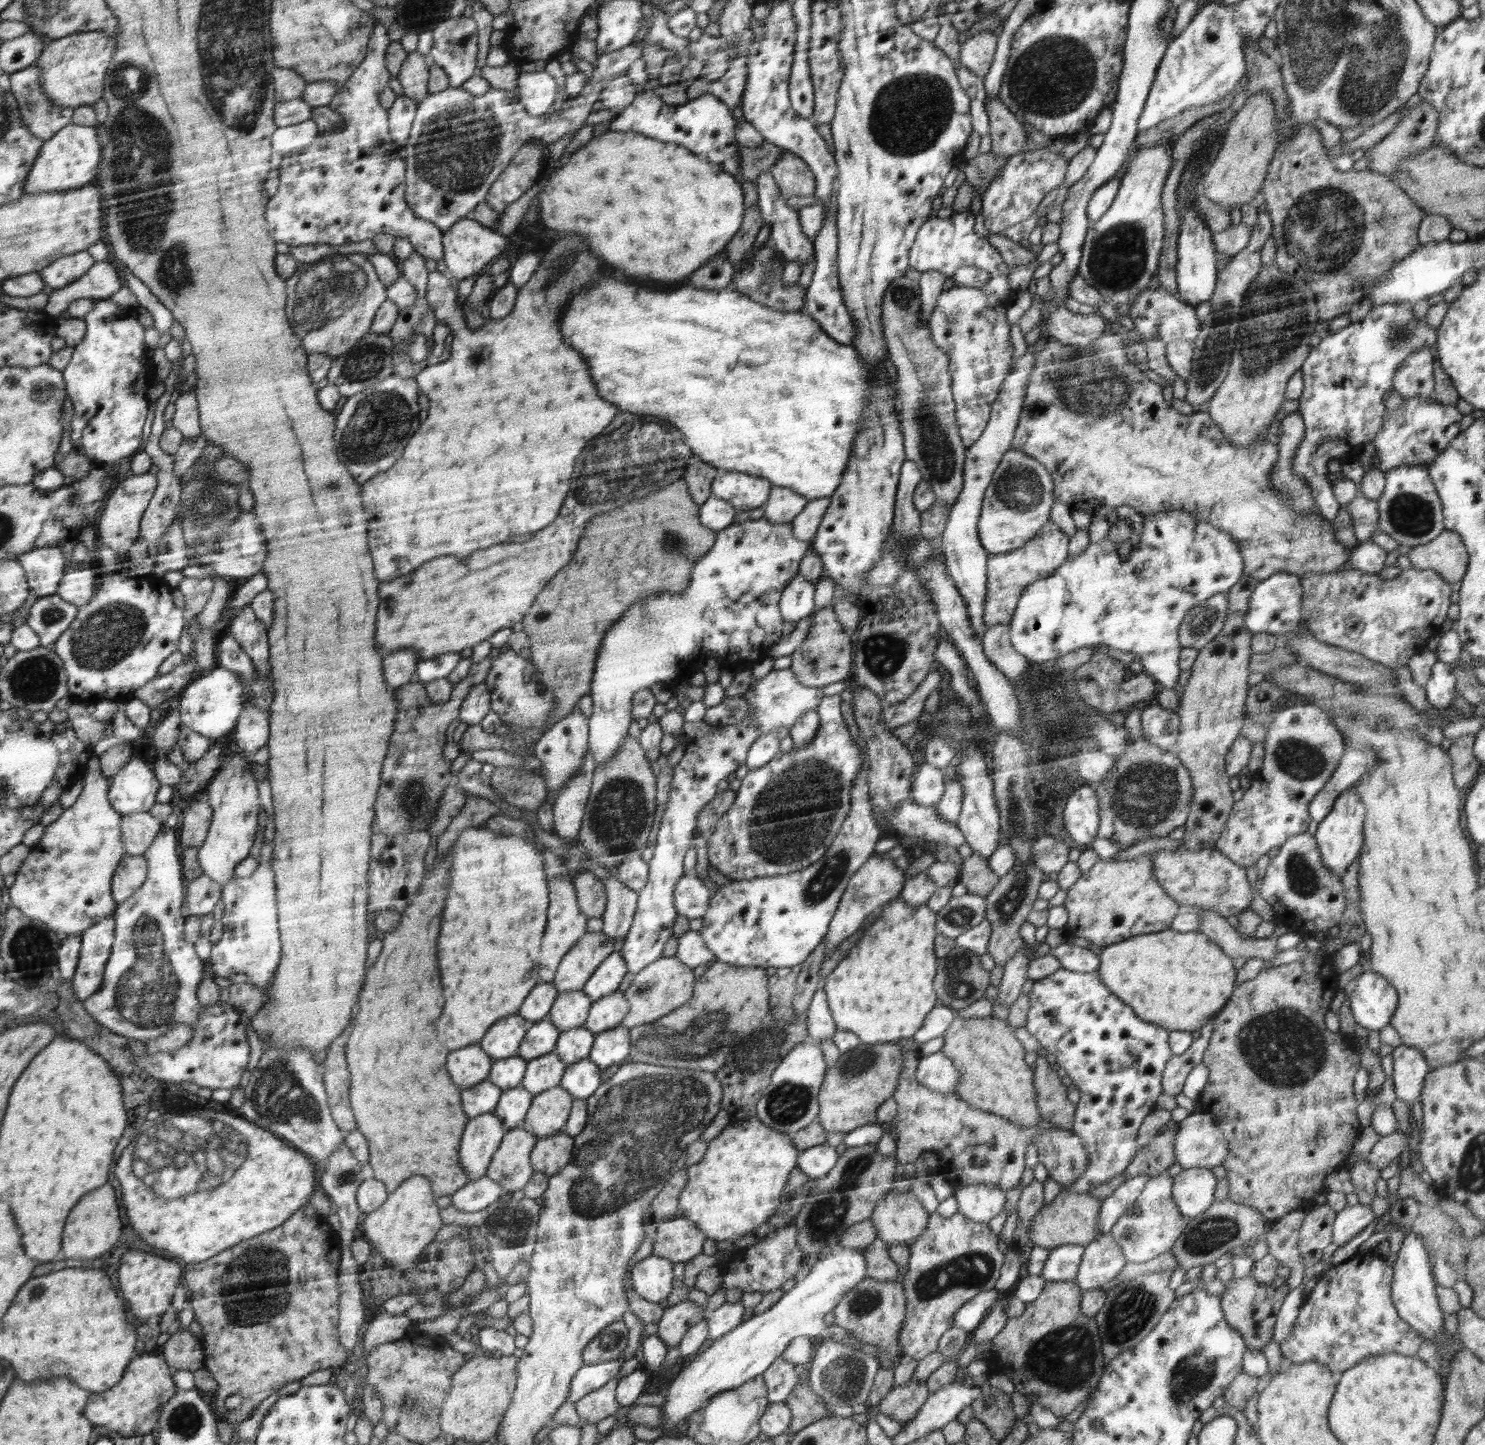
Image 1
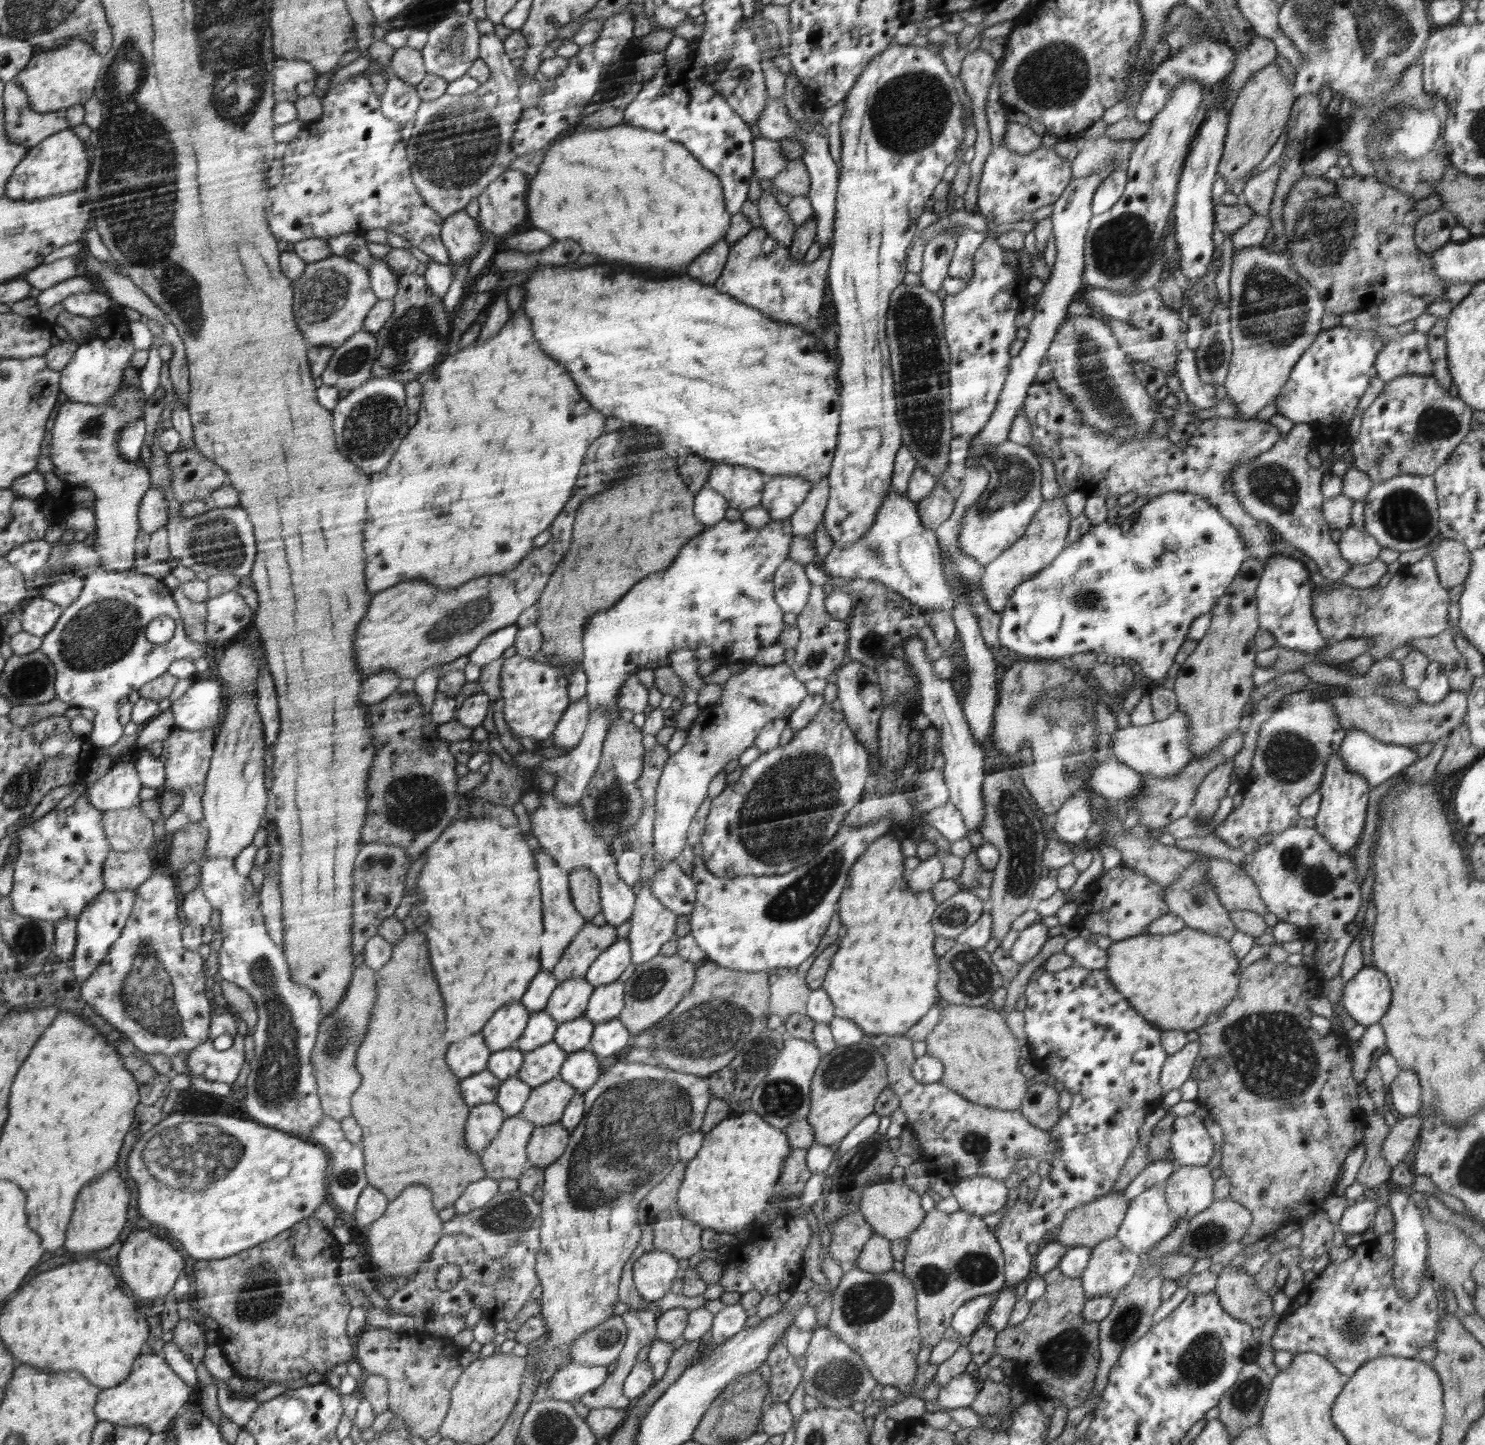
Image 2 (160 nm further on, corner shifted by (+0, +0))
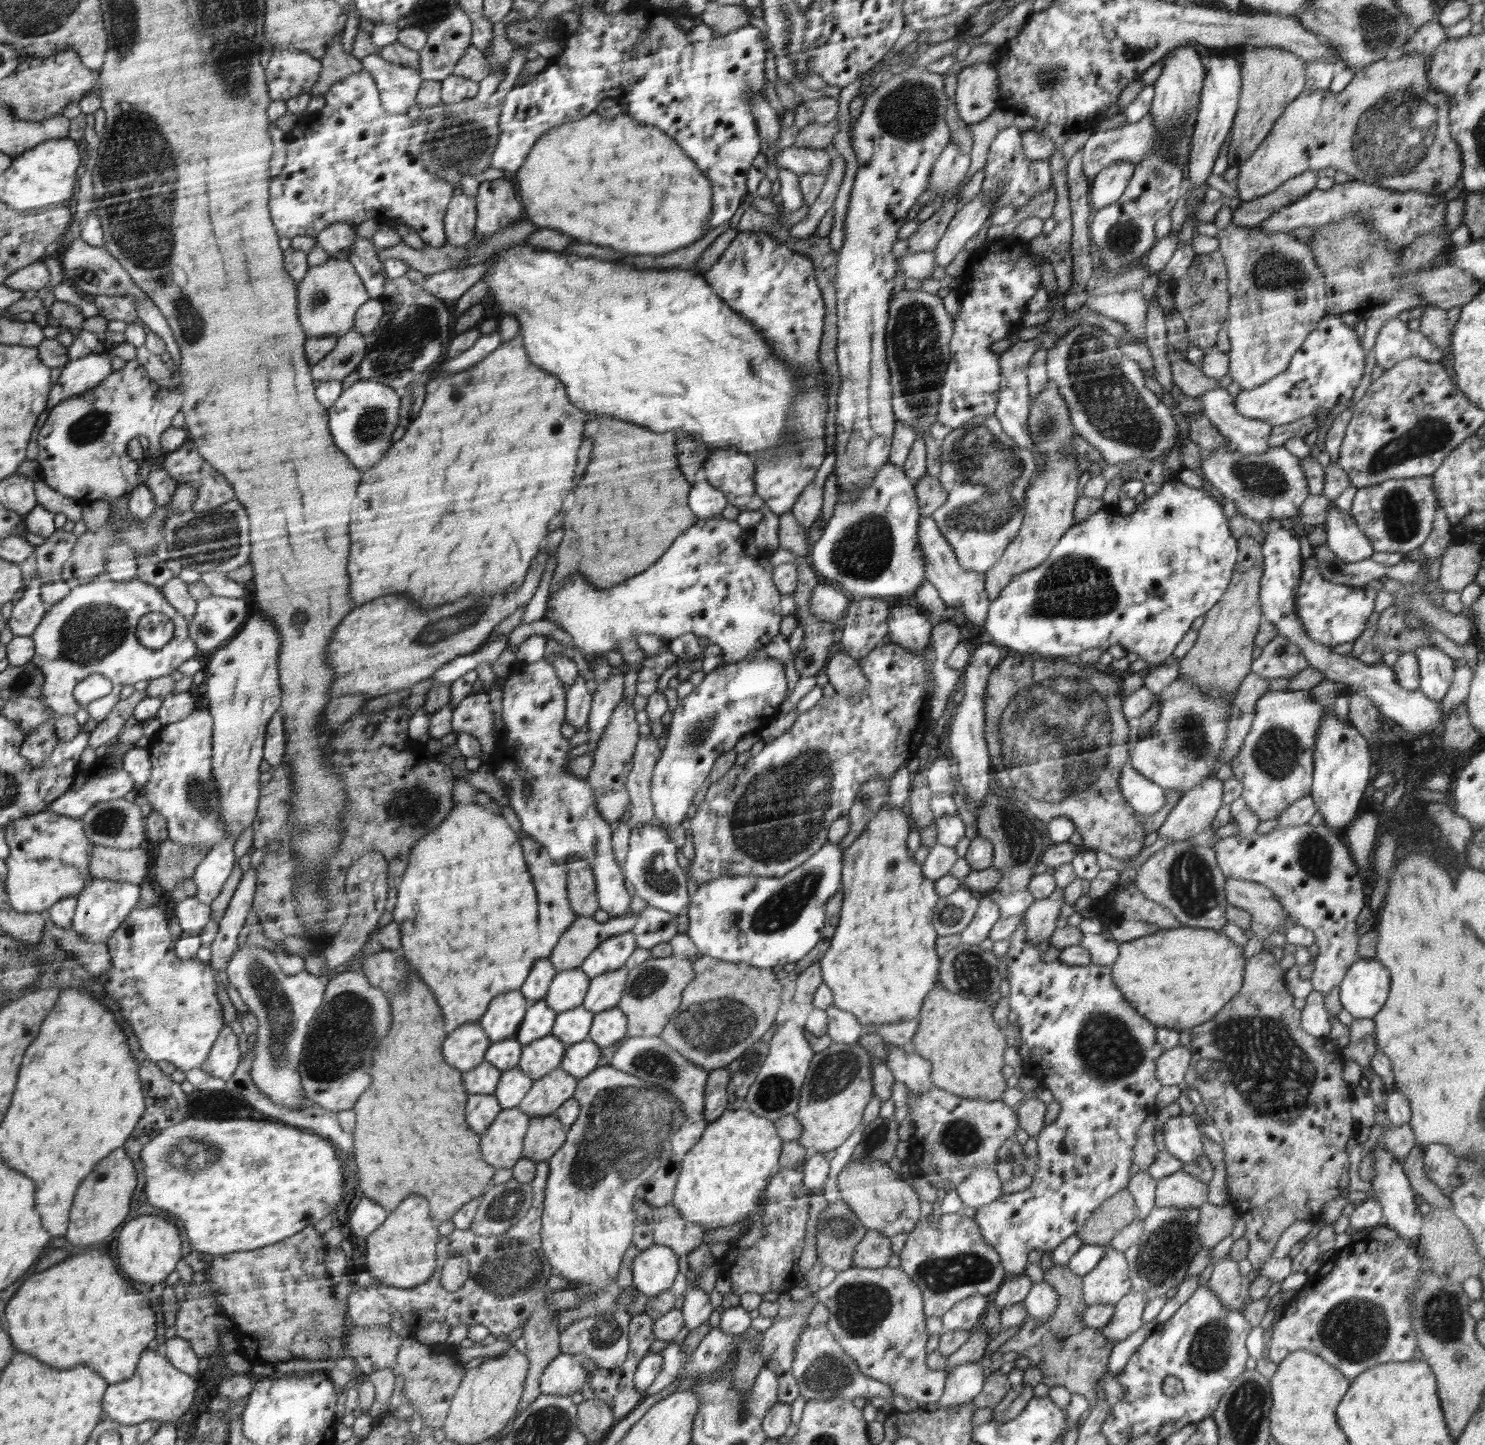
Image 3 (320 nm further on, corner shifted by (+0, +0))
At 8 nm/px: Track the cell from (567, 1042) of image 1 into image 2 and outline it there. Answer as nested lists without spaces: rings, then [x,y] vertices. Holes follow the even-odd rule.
[[[585,1014],[581,1018],[560,1023],[553,1042],[561,1046],[567,1053],[588,1049],[596,1026]]]

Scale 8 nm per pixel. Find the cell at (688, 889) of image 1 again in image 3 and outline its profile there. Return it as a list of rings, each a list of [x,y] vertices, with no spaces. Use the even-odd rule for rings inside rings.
[[[654,823],[631,828],[629,834],[629,849],[626,853],[621,871],[625,881],[634,886],[634,892],[650,906],[664,909],[666,913],[679,916],[686,914],[690,899],[686,887],[687,875],[678,865],[678,848],[672,843],[664,829]]]

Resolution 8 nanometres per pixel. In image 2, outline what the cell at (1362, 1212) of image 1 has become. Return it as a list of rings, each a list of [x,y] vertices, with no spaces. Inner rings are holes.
[[[1367,1199],[1347,1206],[1337,1228],[1344,1237],[1364,1233],[1375,1222],[1378,1209],[1376,1202]]]

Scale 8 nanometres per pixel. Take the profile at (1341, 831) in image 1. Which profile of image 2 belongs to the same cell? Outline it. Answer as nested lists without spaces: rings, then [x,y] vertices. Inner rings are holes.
[[[1334,752],[1326,763],[1319,784],[1321,803],[1316,814],[1316,830],[1326,838],[1335,851],[1350,854],[1361,840],[1364,830],[1369,792],[1372,788],[1359,774],[1350,772],[1340,758],[1340,752]]]

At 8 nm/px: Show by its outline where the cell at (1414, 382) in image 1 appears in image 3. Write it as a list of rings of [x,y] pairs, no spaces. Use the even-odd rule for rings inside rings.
[[[1398,317],[1386,320],[1381,327],[1374,344],[1374,358],[1384,371],[1408,357],[1430,362],[1441,361],[1444,357],[1445,350],[1434,346],[1420,332],[1409,330],[1407,323]]]

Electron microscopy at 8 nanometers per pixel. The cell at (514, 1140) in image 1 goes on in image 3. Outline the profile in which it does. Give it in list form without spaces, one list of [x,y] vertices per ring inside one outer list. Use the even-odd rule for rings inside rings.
[[[520,1107],[502,1109],[494,1123],[482,1134],[482,1157],[494,1168],[516,1167],[524,1157],[524,1140],[528,1132],[531,1116]]]

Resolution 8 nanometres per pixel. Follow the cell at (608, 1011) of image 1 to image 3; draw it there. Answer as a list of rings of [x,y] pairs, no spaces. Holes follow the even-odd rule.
[[[625,966],[618,968],[617,971],[595,976],[589,984],[588,994],[581,1006],[594,1014],[612,1010],[625,994],[628,976],[629,970]]]

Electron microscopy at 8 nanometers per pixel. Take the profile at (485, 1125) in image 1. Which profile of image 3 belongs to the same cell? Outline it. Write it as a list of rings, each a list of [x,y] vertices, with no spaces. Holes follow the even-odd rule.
[[[468,1094],[468,1102],[466,1120],[470,1120],[470,1128],[485,1134],[502,1111],[500,1101],[493,1094]]]

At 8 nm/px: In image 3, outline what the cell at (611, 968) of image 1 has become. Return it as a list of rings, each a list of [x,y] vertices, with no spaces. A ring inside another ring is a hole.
[[[630,932],[609,936],[590,952],[590,956],[579,966],[591,979],[605,972],[624,967],[637,948],[637,937]]]

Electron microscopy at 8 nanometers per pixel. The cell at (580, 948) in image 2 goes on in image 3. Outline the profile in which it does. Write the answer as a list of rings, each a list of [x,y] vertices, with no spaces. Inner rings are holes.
[[[629,910],[624,915],[610,917],[603,923],[592,917],[577,916],[558,939],[549,962],[557,972],[578,969],[600,942],[609,936],[632,930],[638,917],[639,913]]]

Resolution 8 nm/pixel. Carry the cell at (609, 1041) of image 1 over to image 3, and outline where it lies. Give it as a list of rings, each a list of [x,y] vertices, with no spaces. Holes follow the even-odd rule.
[[[618,1006],[596,1014],[589,1030],[588,1040],[597,1045],[614,1044],[626,1036],[626,1015]]]

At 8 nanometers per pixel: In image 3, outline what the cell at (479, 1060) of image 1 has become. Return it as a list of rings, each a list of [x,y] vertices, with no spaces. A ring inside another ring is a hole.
[[[479,1022],[466,1023],[450,1032],[450,1040],[446,1040],[446,1060],[454,1064],[454,1068],[460,1068],[462,1075],[466,1071],[472,1071],[474,1067],[480,1066],[485,1060],[485,1052],[492,1046],[488,1034]]]

